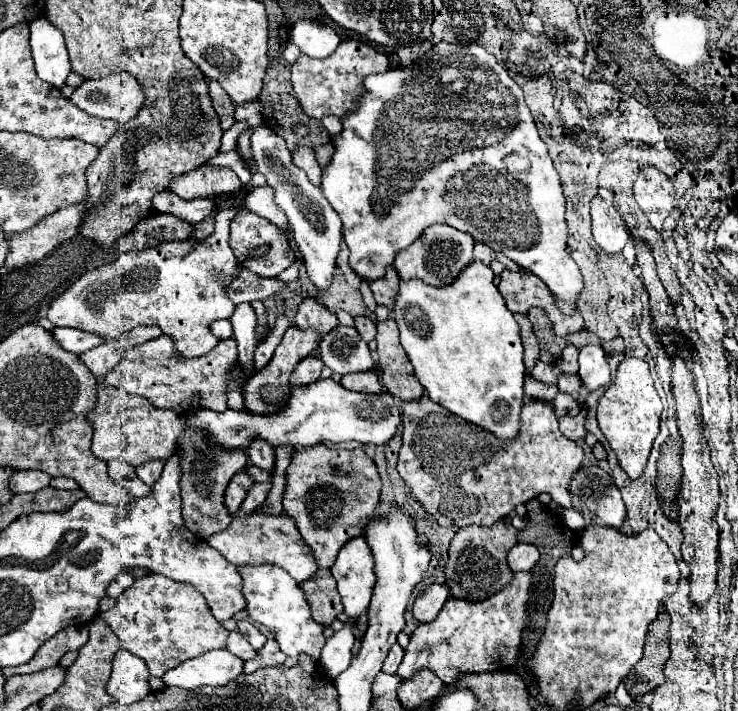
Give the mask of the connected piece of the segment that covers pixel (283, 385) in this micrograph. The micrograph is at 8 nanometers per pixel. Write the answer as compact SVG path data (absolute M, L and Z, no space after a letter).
M291 326L285 332L281 344L277 346L271 362L247 380L247 384L243 388L245 408L249 412L255 412L255 414L269 414L269 412L279 410L279 406L283 406L283 402L289 398L289 376L291 376L291 370L295 368L295 362L299 362L299 358L303 358L303 354L315 352L317 344L319 344L319 332L317 330L313 330L313 328L301 330L297 326Z

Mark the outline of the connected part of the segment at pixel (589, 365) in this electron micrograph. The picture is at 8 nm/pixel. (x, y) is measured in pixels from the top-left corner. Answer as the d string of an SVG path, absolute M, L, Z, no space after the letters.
M585 346L579 352L579 376L587 390L597 390L609 384L609 364L601 346Z

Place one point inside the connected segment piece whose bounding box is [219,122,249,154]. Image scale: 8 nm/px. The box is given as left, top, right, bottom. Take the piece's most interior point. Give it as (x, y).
(228, 141)

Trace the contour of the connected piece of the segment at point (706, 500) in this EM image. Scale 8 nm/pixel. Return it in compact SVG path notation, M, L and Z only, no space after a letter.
M671 358L671 390L675 396L675 414L677 414L677 428L683 438L681 450L681 490L679 490L679 524L683 528L683 544L681 554L683 560L691 568L691 600L701 606L709 600L715 592L715 578L717 578L717 546L719 546L719 528L715 522L717 508L719 508L719 486L717 486L717 472L711 464L709 444L703 438L703 422L701 422L701 408L695 392L693 376L687 376L687 364L683 358Z

